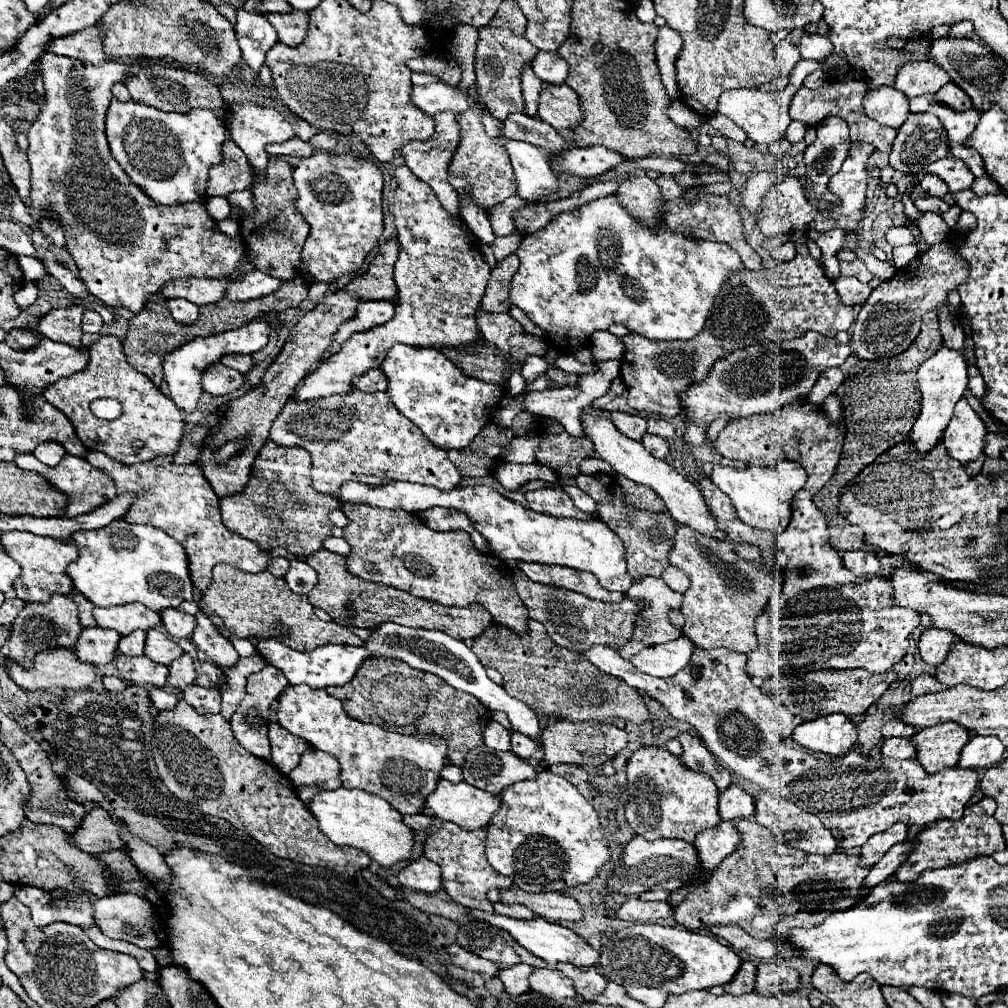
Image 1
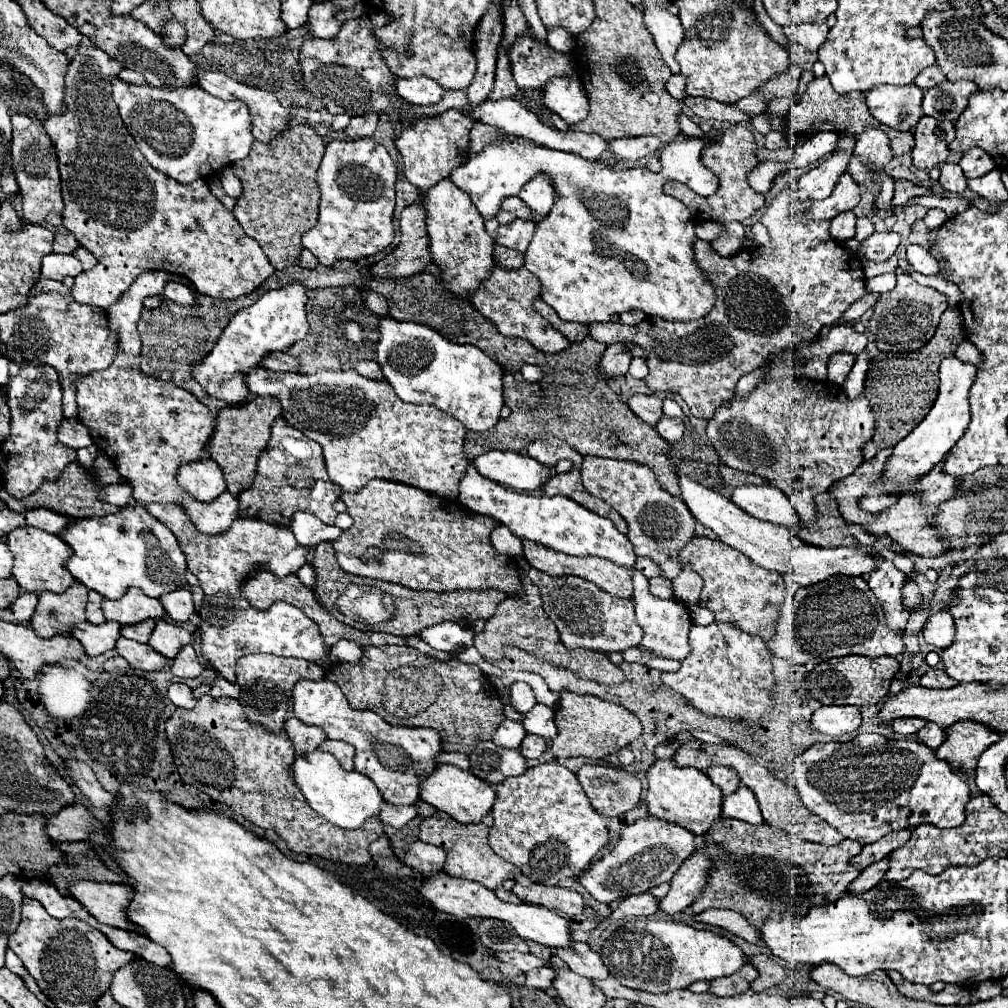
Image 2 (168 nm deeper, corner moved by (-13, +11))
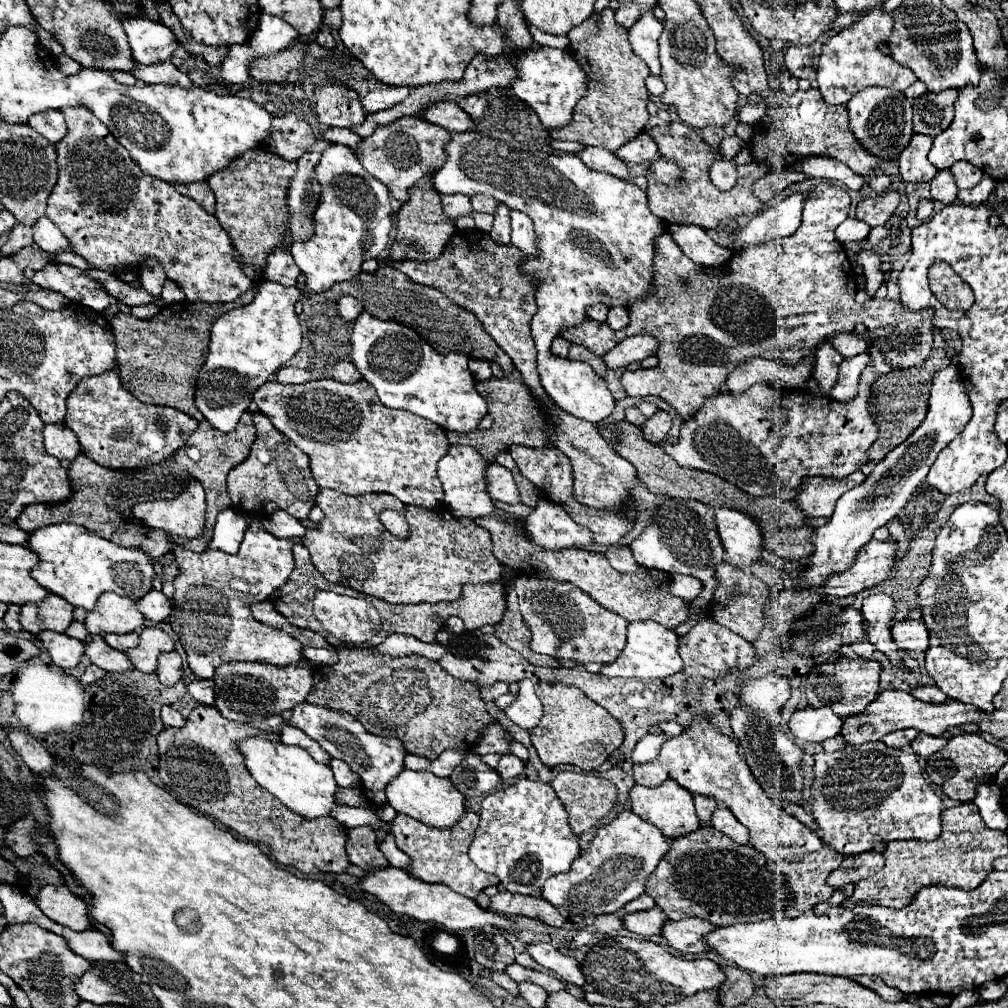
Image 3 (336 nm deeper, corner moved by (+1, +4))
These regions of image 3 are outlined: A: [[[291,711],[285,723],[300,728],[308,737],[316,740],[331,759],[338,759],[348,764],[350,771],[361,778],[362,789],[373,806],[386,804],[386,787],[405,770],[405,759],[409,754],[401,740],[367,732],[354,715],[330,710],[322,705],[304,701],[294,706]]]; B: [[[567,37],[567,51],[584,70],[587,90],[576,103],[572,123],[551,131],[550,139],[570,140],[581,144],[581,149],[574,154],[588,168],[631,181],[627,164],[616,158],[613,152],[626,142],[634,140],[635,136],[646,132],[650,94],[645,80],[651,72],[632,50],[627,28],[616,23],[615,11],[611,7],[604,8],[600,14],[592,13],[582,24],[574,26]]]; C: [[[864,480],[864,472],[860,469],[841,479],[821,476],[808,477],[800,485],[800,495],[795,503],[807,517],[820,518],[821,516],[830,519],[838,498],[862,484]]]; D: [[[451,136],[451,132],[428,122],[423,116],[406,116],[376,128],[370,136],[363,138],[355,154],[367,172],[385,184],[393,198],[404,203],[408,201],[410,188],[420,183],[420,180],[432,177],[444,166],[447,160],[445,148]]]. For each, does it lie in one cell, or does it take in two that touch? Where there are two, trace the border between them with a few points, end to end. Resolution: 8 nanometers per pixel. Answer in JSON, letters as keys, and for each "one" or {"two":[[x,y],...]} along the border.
{"A":"one","B":{"two":[[581,147],[586,145],[601,146],[612,153]]},"C":"one","D":"one"}

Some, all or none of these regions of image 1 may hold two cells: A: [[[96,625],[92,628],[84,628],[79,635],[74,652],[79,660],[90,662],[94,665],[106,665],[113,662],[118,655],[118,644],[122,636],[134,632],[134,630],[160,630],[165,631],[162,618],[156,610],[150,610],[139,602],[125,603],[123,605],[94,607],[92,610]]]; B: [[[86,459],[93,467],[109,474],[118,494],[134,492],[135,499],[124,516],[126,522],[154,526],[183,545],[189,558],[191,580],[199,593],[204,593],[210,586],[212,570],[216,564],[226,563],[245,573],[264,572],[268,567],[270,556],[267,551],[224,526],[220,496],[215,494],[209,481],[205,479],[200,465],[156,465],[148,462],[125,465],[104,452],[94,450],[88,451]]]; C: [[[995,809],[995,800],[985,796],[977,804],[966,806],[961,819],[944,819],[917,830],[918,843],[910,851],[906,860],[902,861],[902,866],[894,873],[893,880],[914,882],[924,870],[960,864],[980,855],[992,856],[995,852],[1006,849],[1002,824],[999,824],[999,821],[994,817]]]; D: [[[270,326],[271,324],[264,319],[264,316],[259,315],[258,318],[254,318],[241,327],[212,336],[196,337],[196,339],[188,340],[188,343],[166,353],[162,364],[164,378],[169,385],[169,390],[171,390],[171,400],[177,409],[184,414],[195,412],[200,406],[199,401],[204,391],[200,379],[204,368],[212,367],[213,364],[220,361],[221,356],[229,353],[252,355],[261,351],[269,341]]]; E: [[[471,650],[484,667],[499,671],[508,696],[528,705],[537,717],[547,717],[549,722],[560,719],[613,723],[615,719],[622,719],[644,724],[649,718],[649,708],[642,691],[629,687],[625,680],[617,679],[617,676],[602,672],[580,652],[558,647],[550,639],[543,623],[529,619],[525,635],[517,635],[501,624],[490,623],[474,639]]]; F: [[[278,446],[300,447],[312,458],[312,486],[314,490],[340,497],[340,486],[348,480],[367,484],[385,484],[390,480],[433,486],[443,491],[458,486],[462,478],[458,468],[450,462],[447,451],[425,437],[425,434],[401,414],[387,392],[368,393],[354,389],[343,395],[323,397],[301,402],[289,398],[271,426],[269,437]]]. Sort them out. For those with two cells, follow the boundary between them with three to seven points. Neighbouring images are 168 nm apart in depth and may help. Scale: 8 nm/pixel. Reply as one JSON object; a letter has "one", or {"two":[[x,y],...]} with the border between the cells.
{"A":{"two":[[96,625],[111,628],[121,636]]},"B":"one","C":"one","D":"one","E":"one","F":"one"}

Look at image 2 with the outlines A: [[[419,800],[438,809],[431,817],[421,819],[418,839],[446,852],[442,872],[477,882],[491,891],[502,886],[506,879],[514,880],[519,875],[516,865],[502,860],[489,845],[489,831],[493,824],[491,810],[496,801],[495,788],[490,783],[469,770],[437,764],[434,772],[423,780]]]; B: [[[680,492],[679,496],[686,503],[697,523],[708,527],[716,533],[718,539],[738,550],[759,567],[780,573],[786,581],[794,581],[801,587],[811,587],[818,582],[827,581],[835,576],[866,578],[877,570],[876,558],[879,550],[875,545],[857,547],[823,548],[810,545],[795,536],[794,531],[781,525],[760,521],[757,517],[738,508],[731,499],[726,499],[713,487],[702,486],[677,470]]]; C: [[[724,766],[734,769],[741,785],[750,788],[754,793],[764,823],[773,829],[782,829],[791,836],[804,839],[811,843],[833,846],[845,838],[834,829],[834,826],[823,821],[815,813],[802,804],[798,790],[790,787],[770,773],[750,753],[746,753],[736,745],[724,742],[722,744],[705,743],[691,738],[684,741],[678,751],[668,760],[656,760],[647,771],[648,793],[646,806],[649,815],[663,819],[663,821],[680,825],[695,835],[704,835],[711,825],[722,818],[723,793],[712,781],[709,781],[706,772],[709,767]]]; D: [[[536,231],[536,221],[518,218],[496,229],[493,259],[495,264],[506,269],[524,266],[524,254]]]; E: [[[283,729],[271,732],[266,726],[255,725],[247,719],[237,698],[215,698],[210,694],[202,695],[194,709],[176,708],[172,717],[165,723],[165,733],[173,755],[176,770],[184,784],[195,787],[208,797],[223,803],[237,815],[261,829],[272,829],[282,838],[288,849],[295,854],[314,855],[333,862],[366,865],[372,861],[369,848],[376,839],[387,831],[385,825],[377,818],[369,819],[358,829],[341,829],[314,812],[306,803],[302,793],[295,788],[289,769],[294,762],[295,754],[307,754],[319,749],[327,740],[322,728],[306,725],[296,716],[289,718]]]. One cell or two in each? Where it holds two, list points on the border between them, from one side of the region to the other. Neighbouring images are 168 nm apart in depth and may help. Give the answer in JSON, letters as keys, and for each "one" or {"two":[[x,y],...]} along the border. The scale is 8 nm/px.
{"A":{"two":[[438,811],[446,812],[462,823],[478,822],[487,813],[490,814]]},"B":"one","C":{"two":[[671,758],[678,767],[691,766],[704,772]]},"D":{"two":[[495,244],[508,246],[522,254]]},"E":{"two":[[284,727],[291,740],[295,753]]}}

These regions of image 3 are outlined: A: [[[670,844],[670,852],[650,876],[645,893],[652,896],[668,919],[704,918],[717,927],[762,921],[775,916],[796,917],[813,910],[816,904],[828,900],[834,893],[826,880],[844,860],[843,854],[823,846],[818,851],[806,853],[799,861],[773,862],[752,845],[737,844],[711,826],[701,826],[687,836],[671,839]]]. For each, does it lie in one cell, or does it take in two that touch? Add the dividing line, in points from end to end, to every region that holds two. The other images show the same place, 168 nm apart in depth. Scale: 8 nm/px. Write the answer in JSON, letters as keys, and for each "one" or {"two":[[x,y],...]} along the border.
{"A":"one"}

